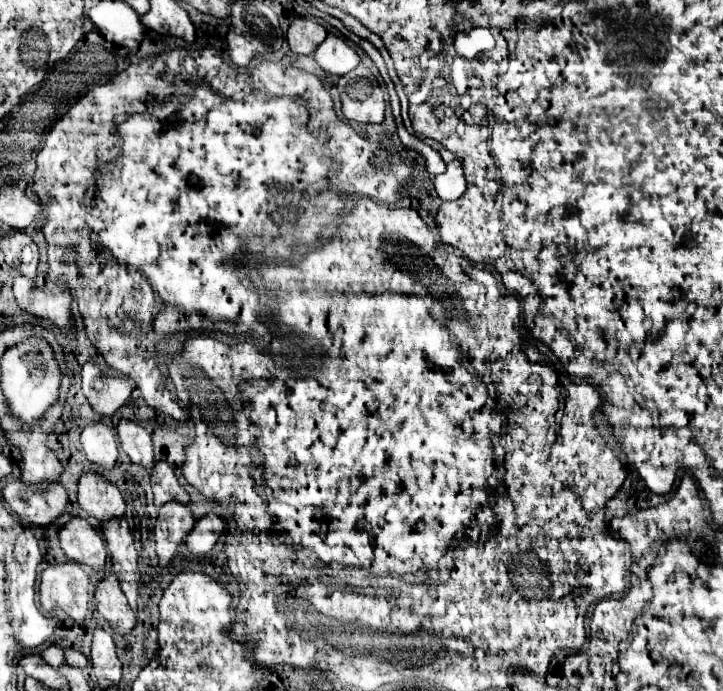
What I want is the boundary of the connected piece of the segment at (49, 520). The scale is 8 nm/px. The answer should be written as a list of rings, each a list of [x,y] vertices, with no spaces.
[[[12,480],[4,486],[4,500],[14,514],[28,526],[48,528],[66,512],[68,494],[60,482],[50,484],[40,490],[36,484],[26,484],[22,480]]]

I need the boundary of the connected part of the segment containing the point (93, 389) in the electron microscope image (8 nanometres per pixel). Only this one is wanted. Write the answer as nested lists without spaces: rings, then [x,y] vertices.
[[[88,362],[82,366],[82,392],[96,414],[110,418],[128,404],[132,386],[126,378],[106,376],[98,366]]]

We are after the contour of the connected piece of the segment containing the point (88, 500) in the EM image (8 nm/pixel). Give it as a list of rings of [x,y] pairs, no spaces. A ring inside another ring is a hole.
[[[84,474],[78,482],[78,504],[96,520],[124,516],[124,502],[118,488],[98,474]]]

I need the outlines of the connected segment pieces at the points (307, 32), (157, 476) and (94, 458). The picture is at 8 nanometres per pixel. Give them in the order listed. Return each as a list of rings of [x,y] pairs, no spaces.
[[[298,18],[290,24],[286,40],[288,40],[292,52],[312,54],[326,36],[328,36],[328,32],[324,26],[312,22],[312,20],[306,20],[306,18]]]
[[[156,462],[154,470],[152,470],[152,490],[154,490],[156,506],[164,506],[168,500],[176,500],[180,504],[190,502],[188,492],[178,482],[174,470],[166,462]]]
[[[88,424],[82,430],[82,448],[92,464],[98,464],[106,470],[112,470],[116,466],[118,444],[112,428],[108,428],[106,424]]]

